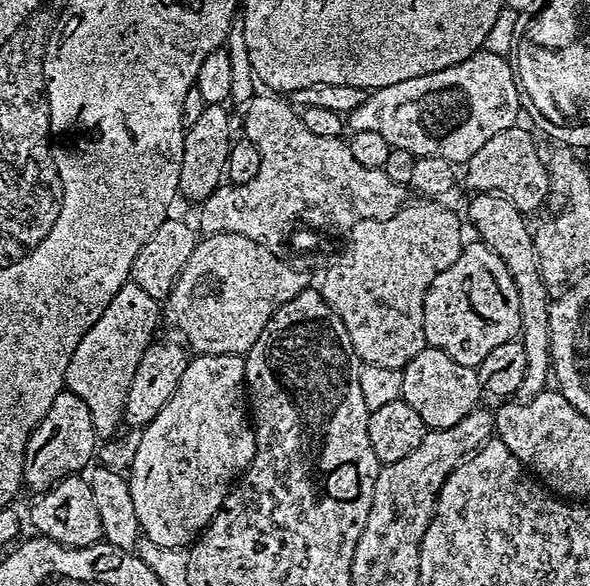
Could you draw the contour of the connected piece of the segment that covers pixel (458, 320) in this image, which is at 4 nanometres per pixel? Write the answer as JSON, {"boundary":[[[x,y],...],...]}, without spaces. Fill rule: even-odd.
{"boundary":[[[484,241],[473,242],[464,247],[461,255],[429,286],[423,300],[423,332],[425,341],[432,349],[441,350],[451,360],[464,366],[480,367],[483,359],[499,344],[507,344],[518,337],[517,329],[521,326],[521,298],[522,291],[517,289],[516,280],[513,279],[504,260]]]}

